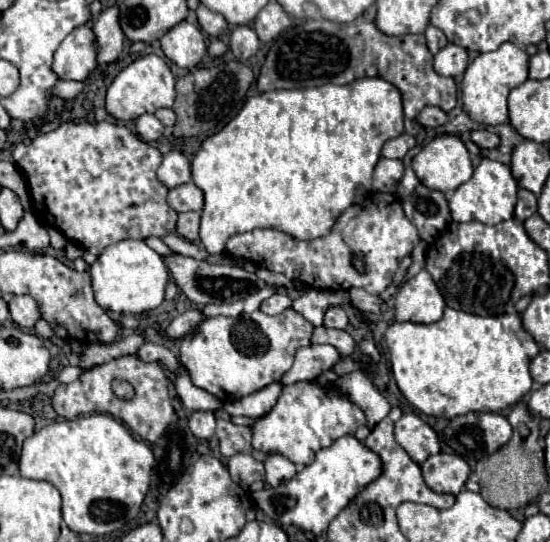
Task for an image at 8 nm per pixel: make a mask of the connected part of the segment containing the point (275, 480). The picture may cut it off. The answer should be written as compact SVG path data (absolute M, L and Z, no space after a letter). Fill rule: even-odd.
M270 453L270 457L264 461L264 467L266 467L266 481L272 487L288 483L298 473L296 465L280 453Z

